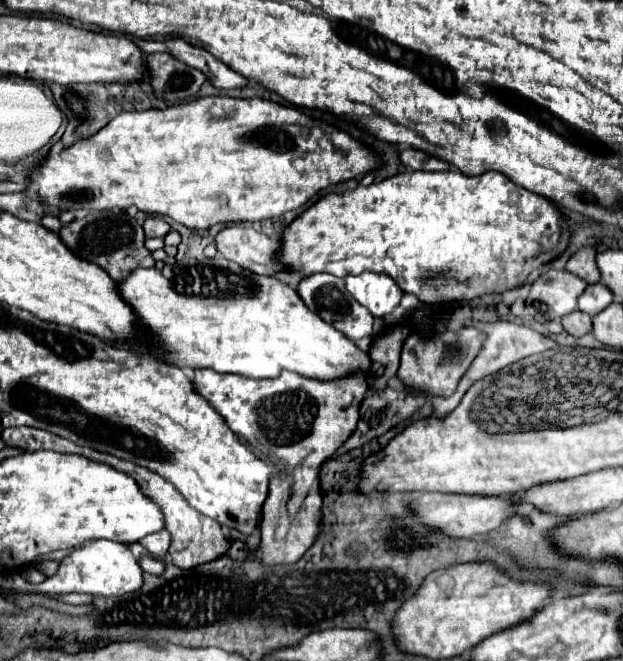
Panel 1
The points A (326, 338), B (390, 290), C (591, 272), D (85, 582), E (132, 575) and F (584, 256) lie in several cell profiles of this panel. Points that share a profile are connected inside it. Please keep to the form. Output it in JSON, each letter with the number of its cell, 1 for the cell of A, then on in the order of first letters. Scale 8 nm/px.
{"A":1,"B":2,"C":3,"D":4,"E":4,"F":3}

